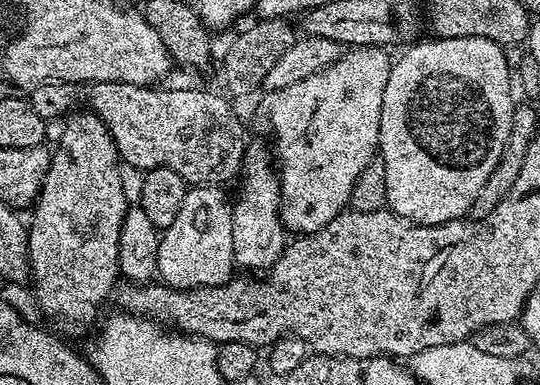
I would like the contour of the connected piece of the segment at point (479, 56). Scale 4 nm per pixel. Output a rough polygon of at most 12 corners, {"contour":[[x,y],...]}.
{"contour":[[430,38],[389,69],[387,207],[466,216],[504,155],[502,44]]}

